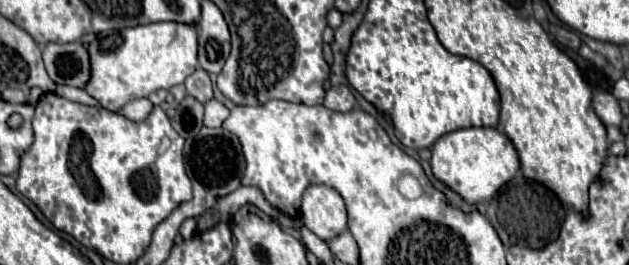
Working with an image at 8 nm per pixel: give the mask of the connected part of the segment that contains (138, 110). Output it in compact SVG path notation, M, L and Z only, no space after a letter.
M138 98L138 100L132 100L130 104L124 104L120 110L118 110L118 114L120 116L126 116L128 120L134 120L134 122L140 122L140 120L144 120L150 112L152 112L152 104L150 104L150 100L148 98Z

